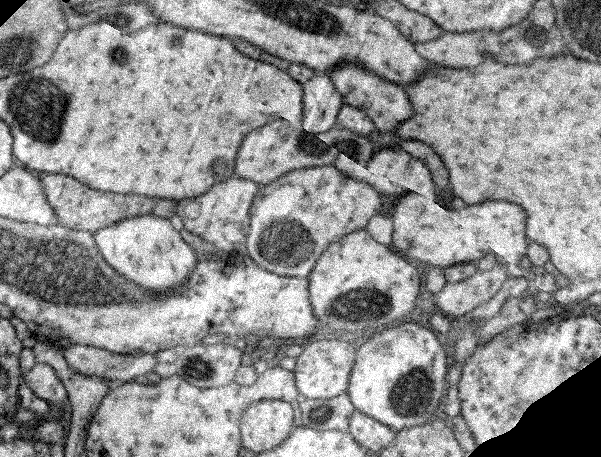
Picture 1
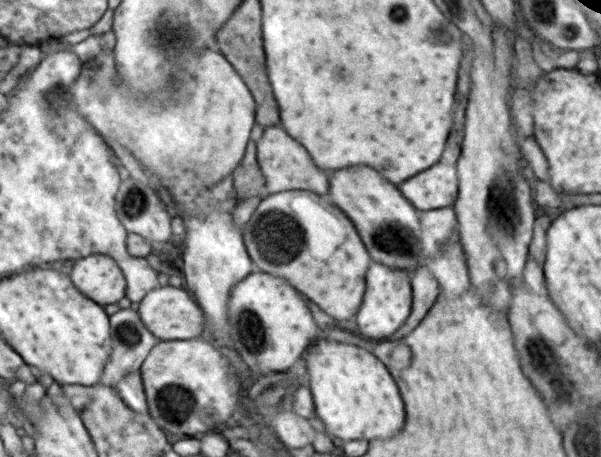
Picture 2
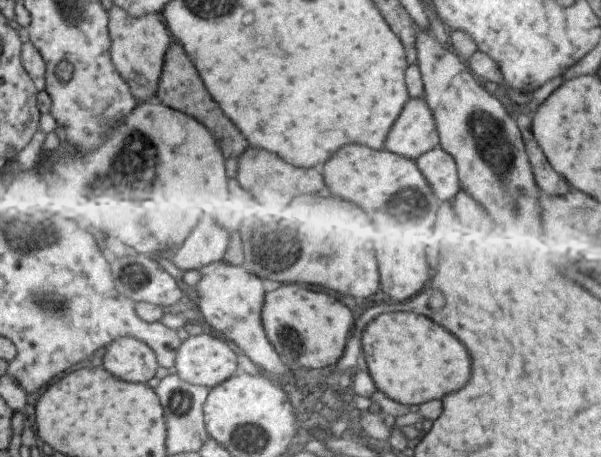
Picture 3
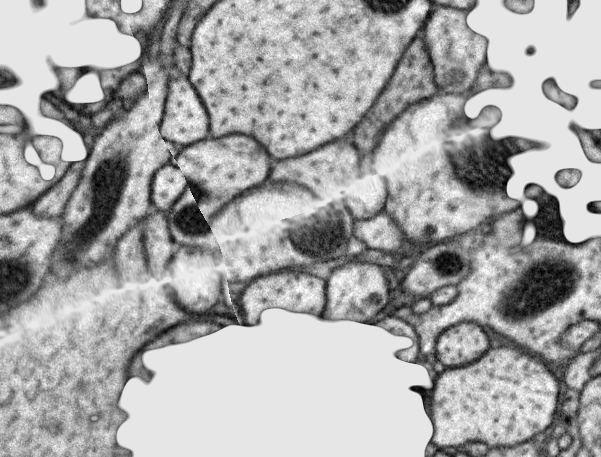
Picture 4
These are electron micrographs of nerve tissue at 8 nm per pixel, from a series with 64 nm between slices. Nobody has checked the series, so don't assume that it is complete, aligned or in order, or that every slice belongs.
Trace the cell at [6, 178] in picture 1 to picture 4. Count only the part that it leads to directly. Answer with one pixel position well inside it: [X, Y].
[456, 41]

